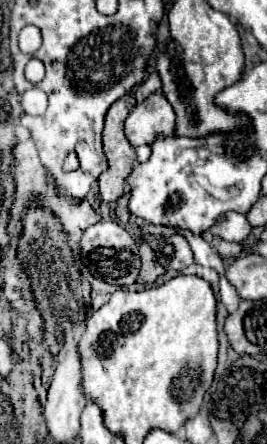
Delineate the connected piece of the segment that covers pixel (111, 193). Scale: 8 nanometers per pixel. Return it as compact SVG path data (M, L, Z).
M124 95L106 113L102 139L104 139L104 153L108 157L108 169L98 177L98 185L100 185L100 199L108 203L114 203L124 195L126 179L132 173L136 153L124 135L124 121L134 107L136 99L132 95Z

